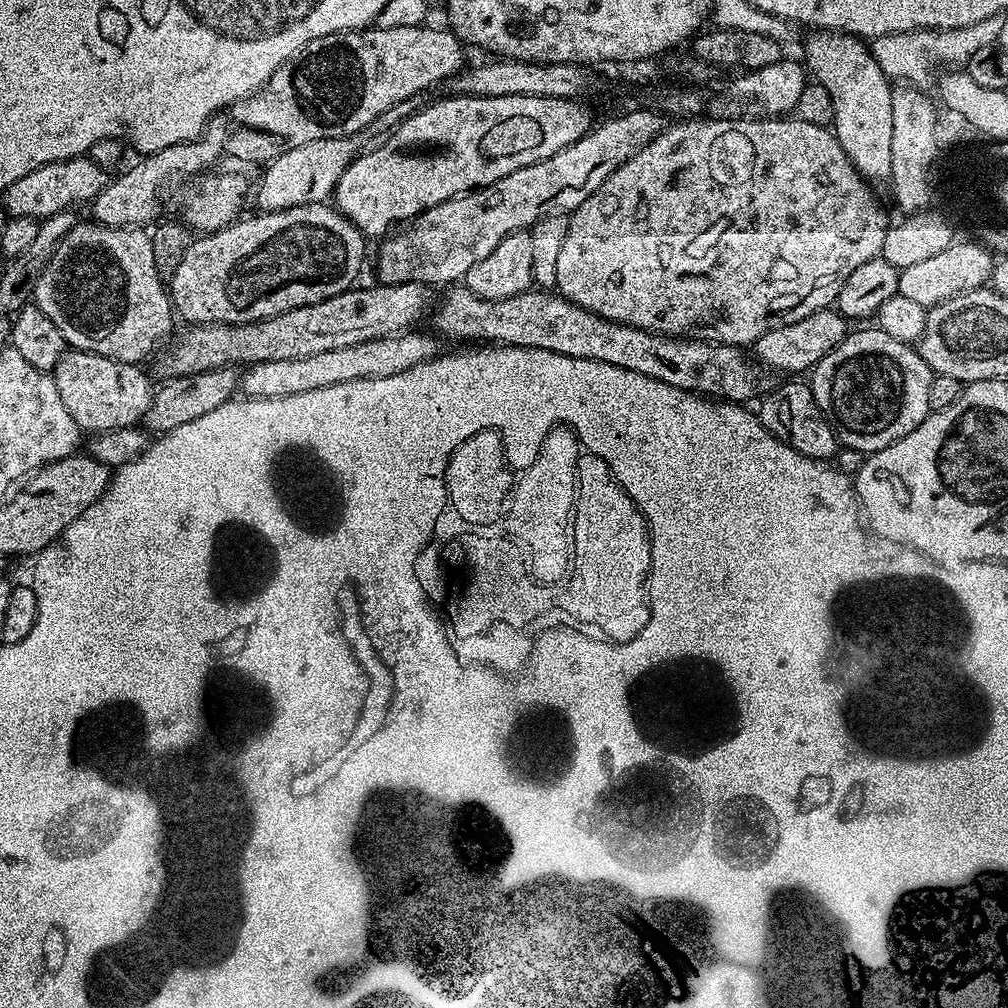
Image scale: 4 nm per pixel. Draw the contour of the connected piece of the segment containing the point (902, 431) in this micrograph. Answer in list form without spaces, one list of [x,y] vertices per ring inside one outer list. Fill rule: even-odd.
[[[879,327],[847,335],[837,348],[817,360],[810,387],[845,449],[881,452],[906,438],[930,415],[932,369],[911,343],[892,338]]]

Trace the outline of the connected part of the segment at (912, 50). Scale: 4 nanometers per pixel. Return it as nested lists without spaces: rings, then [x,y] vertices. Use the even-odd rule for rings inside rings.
[[[991,16],[974,26],[965,28],[942,28],[939,30],[917,30],[914,32],[892,32],[889,36],[877,36],[871,41],[870,51],[878,66],[887,74],[889,81],[907,82],[924,86],[932,72],[932,60],[941,60],[952,66],[967,65],[968,60],[982,50],[982,46],[996,44],[1002,34],[1003,19]]]

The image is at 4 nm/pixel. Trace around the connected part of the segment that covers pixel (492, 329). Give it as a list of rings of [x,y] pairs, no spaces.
[[[456,287],[448,290],[453,292],[446,293],[444,301],[437,306],[436,313],[435,308],[431,313],[431,331],[441,337],[495,342],[497,345],[513,348],[541,348],[566,354],[570,358],[606,362],[622,370],[646,374],[646,378],[666,382],[683,392],[699,394],[705,398],[719,398],[729,404],[741,406],[747,405],[747,400],[752,400],[755,396],[763,397],[770,388],[764,381],[765,369],[757,366],[751,359],[748,361],[739,347],[677,339],[675,336],[648,332],[629,324],[619,324],[546,290],[529,290],[514,298],[487,300],[478,298],[478,294],[474,294],[469,288]]]

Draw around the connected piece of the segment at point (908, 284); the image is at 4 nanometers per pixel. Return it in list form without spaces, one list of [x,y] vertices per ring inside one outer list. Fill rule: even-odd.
[[[953,242],[942,254],[934,254],[934,258],[926,258],[926,262],[914,262],[914,266],[900,269],[898,293],[920,303],[924,308],[933,308],[951,296],[962,292],[972,292],[976,288],[985,287],[992,279],[994,256],[987,248],[976,242],[960,244]]]

